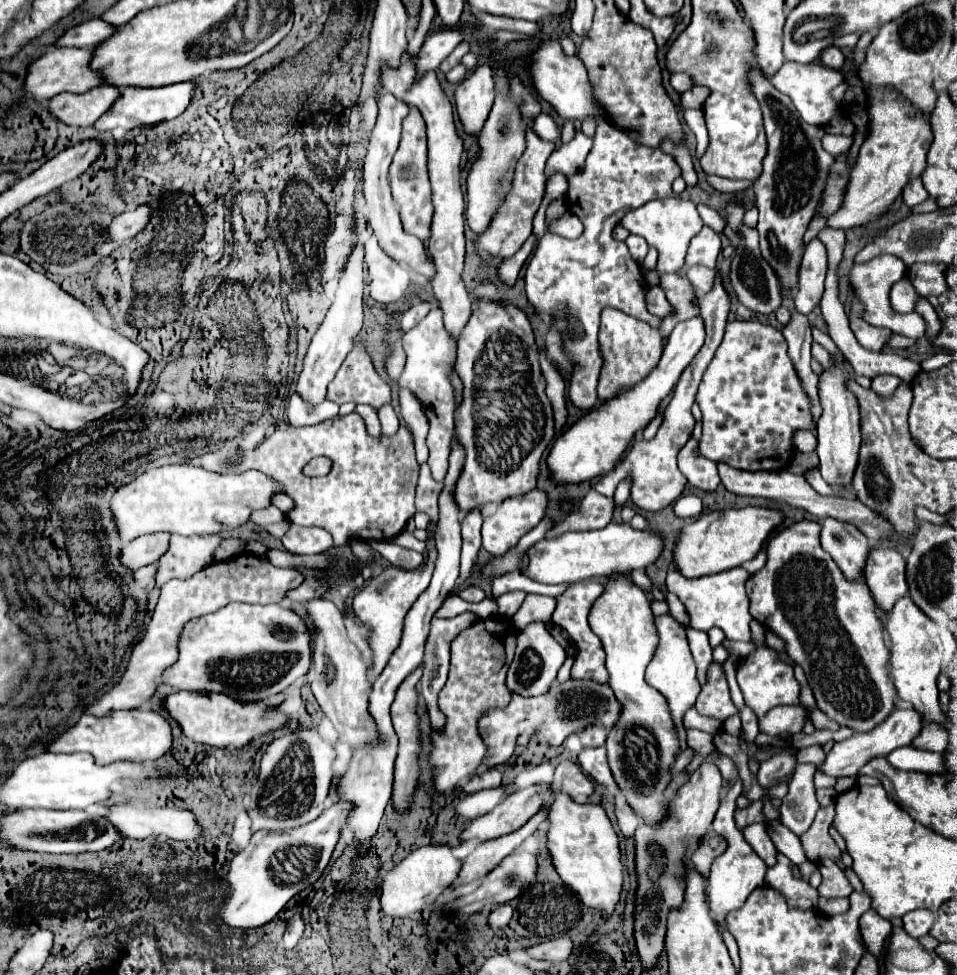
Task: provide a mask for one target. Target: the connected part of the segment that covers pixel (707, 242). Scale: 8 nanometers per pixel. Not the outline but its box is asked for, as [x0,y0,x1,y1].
[686,225,722,269]

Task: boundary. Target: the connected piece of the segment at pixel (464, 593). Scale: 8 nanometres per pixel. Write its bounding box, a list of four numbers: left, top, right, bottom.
[458,587,486,601]

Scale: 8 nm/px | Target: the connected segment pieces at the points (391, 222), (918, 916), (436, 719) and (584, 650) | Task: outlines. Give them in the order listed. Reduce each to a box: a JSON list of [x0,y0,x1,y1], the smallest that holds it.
[[364,93,434,279],[904,911,934,939],[422,613,478,729],[552,581,608,683]]

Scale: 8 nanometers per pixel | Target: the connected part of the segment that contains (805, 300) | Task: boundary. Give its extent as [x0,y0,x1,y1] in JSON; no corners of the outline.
[794,237,828,315]

